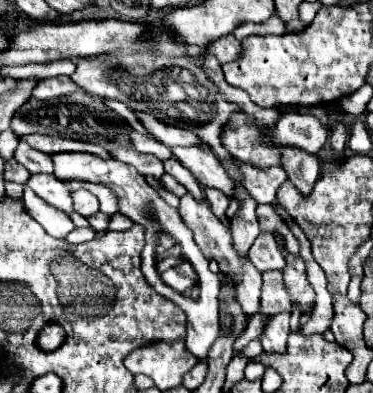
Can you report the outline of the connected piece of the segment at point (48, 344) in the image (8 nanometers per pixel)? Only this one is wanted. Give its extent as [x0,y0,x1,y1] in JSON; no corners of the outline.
[37,323,66,352]

